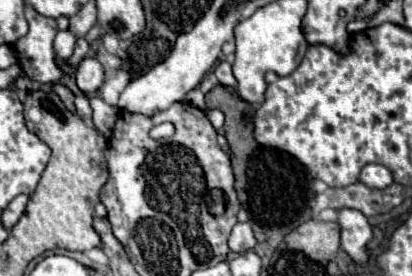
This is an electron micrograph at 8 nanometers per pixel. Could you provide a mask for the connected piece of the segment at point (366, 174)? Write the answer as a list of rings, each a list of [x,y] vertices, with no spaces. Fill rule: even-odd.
[[[369,163],[361,169],[361,183],[365,183],[367,187],[373,187],[373,189],[385,189],[393,183],[393,175],[385,165]]]

